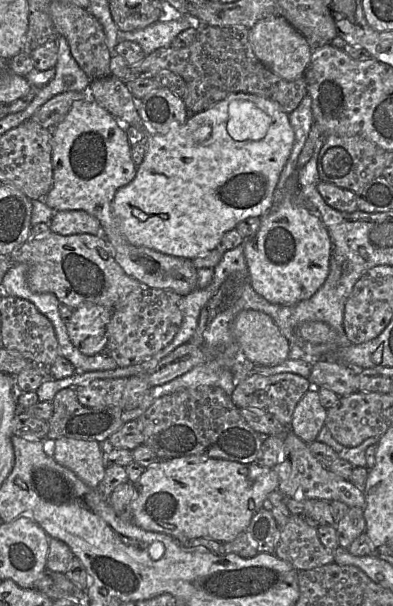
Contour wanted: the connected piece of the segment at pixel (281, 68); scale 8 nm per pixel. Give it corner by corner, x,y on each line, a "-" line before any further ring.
271,16
249,29
249,42
260,62
281,78
292,81
304,77
313,50
306,38
283,16

